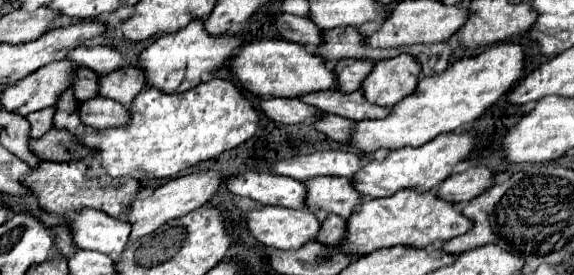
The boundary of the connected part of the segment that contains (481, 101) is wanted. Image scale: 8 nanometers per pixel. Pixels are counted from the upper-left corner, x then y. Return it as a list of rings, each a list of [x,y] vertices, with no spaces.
[[[502,42],[486,48],[472,58],[456,60],[444,72],[422,78],[412,96],[404,98],[392,108],[392,114],[384,120],[362,120],[354,128],[352,146],[362,152],[376,152],[380,148],[396,150],[402,146],[422,146],[434,140],[438,134],[454,132],[478,120],[498,100],[502,100],[524,76],[526,54],[518,42]]]

